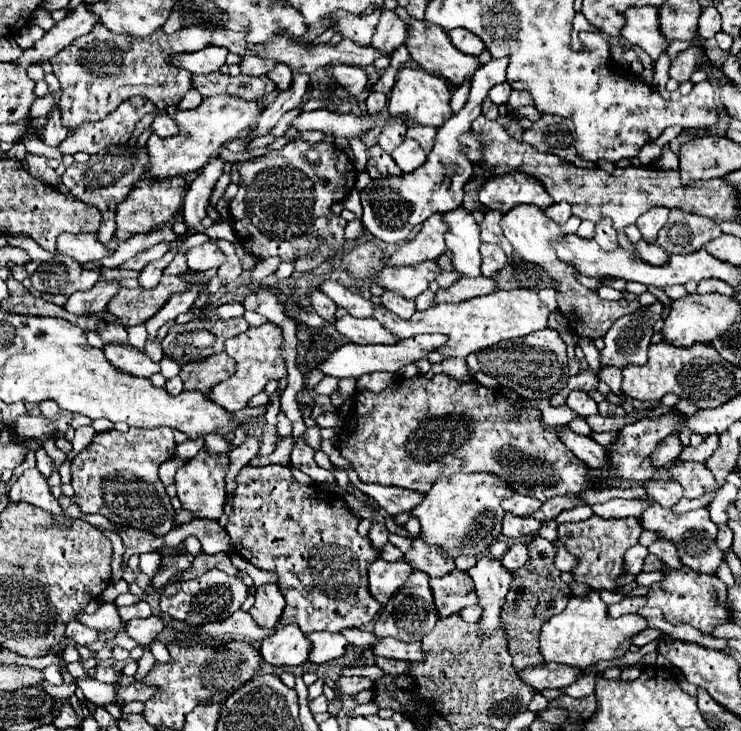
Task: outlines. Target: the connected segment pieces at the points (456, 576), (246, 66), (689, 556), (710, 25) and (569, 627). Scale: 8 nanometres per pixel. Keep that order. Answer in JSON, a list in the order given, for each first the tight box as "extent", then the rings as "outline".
[{"extent":[431,569,477,617],"outline":[[[453,569],[445,577],[431,579],[431,589],[441,617],[459,613],[467,605],[477,605],[477,593],[475,593],[473,581],[465,571]]]},{"extent":[241,55,277,75],"outline":[[[247,55],[247,57],[243,57],[241,67],[243,67],[245,75],[265,75],[269,71],[269,67],[273,67],[275,63],[277,61],[269,61],[269,59],[263,59],[263,57]]]},{"extent":[641,503,723,573],"outline":[[[653,503],[651,509],[647,509],[641,517],[641,525],[645,529],[651,531],[659,531],[661,537],[671,539],[677,545],[679,557],[681,561],[701,573],[715,573],[715,569],[721,565],[723,561],[723,553],[717,549],[715,545],[715,537],[717,537],[717,525],[709,519],[709,511],[707,509],[697,509],[697,511],[689,511],[683,515],[675,515],[671,513],[671,509],[663,509],[659,503]]]},{"extent":[699,7,721,39],"outline":[[[707,7],[699,15],[699,35],[703,39],[715,37],[715,33],[721,29],[721,15],[717,13],[715,7]]]},{"extent":[539,591,649,669],"outline":[[[595,591],[593,595],[589,595],[589,599],[571,597],[565,611],[551,617],[543,625],[541,637],[539,637],[539,649],[547,661],[587,669],[595,665],[597,661],[609,661],[609,659],[623,657],[631,647],[631,637],[641,633],[647,627],[649,627],[649,621],[637,613],[611,619],[607,613],[607,605],[601,601],[599,593]]]}]

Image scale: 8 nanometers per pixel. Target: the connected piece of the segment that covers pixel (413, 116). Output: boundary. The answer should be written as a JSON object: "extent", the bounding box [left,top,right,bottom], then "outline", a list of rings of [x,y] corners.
{"extent":[389,67,451,125],"outline":[[[403,67],[397,73],[395,85],[389,93],[389,113],[391,115],[399,115],[399,113],[407,113],[409,121],[415,123],[423,123],[423,125],[443,125],[445,119],[451,117],[451,107],[449,107],[449,83],[437,75],[431,75],[427,71],[423,71],[421,67]]]}

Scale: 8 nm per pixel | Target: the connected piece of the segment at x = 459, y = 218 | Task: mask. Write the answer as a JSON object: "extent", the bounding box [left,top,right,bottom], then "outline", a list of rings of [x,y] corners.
{"extent":[445,207,481,277],"outline":[[[463,207],[445,213],[449,231],[445,233],[447,249],[453,253],[453,267],[461,277],[481,275],[481,253],[479,253],[479,225],[473,215]]]}

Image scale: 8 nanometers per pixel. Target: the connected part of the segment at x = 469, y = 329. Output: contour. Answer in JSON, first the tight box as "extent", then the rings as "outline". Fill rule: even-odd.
{"extent":[319,279,549,357],"outline":[[[335,279],[323,281],[319,287],[327,297],[335,301],[337,307],[345,307],[353,317],[375,317],[383,327],[387,327],[393,335],[407,339],[417,333],[445,333],[449,335],[449,341],[439,349],[441,353],[449,357],[467,357],[473,351],[485,349],[493,343],[505,341],[505,339],[517,339],[523,335],[529,335],[537,329],[547,327],[549,319],[549,309],[547,305],[537,297],[535,291],[531,289],[509,289],[509,291],[495,291],[485,297],[477,297],[465,303],[439,303],[429,307],[427,311],[417,311],[411,319],[403,321],[397,315],[385,311],[383,305],[375,305],[369,299],[363,299],[359,293],[349,291]]]}

